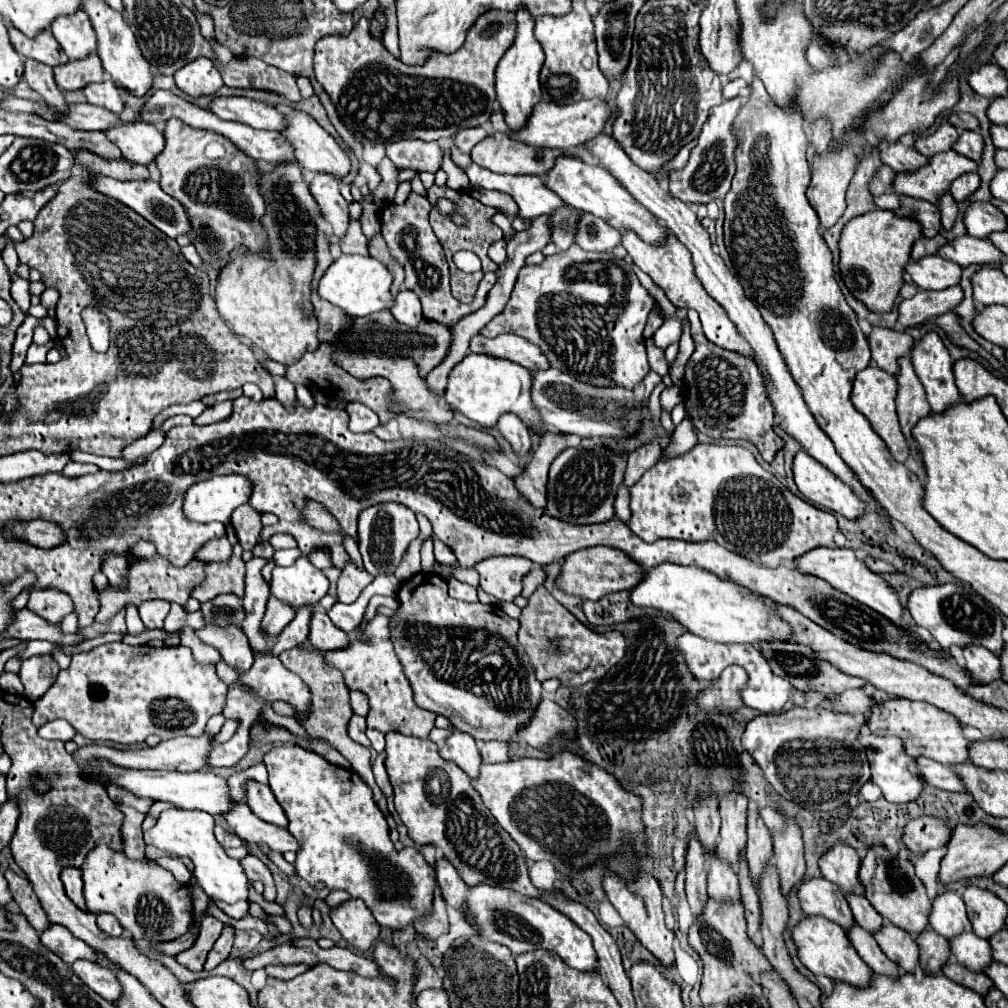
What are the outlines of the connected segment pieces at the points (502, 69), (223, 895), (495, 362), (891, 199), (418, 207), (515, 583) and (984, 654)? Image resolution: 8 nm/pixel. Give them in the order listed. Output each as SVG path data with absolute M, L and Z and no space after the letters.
M521 7L519 11L515 11L515 19L517 19L515 41L513 41L513 45L507 49L507 53L501 57L501 61L497 65L497 71L495 71L495 87L497 87L497 101L503 107L507 125L511 129L521 129L521 125L525 125L525 121L527 121L533 105L541 99L539 71L541 71L543 61L545 61L545 53L541 49L541 43L533 35L535 19L529 13L529 9Z
M171 807L161 811L157 825L145 833L145 843L155 845L161 851L167 851L175 857L189 857L195 865L193 875L197 877L203 891L211 897L211 901L229 917L241 919L247 913L247 883L249 879L243 873L239 861L231 859L219 841L213 835L215 819L209 813Z
M485 353L465 355L465 359L457 363L449 373L445 399L451 409L461 411L465 417L477 421L481 427L497 425L499 415L507 411L517 413L523 423L527 423L535 431L543 425L537 409L531 403L531 371L501 357L489 357Z
M893 191L893 193L887 193L887 195L875 197L875 205L879 209L891 209L891 211L895 211L895 209L901 207L901 195Z
M411 193L403 205L395 205L395 203L385 205L381 209L381 235L389 247L389 253L405 269L405 287L411 289L421 299L425 319L431 319L431 321L437 321L443 325L453 325L459 317L483 307L489 289L497 281L496 273L484 274L475 293L475 299L469 305L457 301L451 295L449 267L447 267L443 247L429 225L429 201L427 201L427 197Z
M489 557L487 561L477 563L477 571L481 575L479 585L499 601L513 601L521 593L521 577L527 575L531 567L533 561L525 561L525 557Z
M965 645L961 651L965 657L965 667L977 683L991 683L1001 677L999 657L989 653L983 645Z

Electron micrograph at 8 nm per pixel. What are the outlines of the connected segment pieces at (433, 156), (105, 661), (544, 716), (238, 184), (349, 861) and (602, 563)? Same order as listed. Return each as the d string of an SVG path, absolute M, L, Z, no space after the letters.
M409 139L409 141L397 141L387 145L387 157L395 163L397 169L435 173L441 165L443 149L439 147L439 143Z
M105 643L87 653L73 655L67 669L59 671L57 681L49 691L33 703L33 723L37 727L53 721L65 719L73 725L77 733L93 741L115 741L123 745L141 745L149 735L159 735L161 739L171 739L179 735L201 735L205 723L211 715L221 713L227 695L227 685L219 681L213 665L199 665L191 657L191 649L177 647L129 647L125 643Z
M541 697L539 705L533 711L533 717L529 719L529 723L517 729L517 735L529 745L545 749L545 745L555 733L567 733L569 737L573 737L575 725L575 719L563 707L559 707L551 699Z
M169 119L163 135L165 149L155 161L161 171L161 189L187 207L193 223L193 245L205 265L219 271L235 245L245 245L251 251L261 249L263 227L259 225L259 219L263 217L263 197L257 191L259 169L255 163L225 137L193 129L179 119Z
M299 745L273 747L269 753L265 753L263 763L269 771L269 787L289 819L287 831L299 843L295 869L301 879L305 879L309 885L323 883L329 891L343 889L353 899L363 899L381 927L405 929L413 921L433 913L433 891L437 887L435 869L415 847L405 847L401 851L395 849L385 815L379 811L371 789L365 785L365 781L361 781L361 777L357 777L357 773L331 765L321 755Z
M589 547L589 549L581 549L581 551L565 557L565 561L561 565L561 573L555 579L555 585L557 585L557 589L565 591L567 595L577 595L581 599L597 601L609 593L633 589L641 581L641 575L643 575L641 571L643 571L641 565L637 565L635 561L631 561L629 557L625 557L625 553L621 553L617 549Z

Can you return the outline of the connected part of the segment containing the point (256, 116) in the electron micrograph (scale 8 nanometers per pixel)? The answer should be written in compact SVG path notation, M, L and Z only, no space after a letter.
M213 97L209 109L221 119L241 121L253 129L281 131L285 127L285 119L275 107L249 97Z

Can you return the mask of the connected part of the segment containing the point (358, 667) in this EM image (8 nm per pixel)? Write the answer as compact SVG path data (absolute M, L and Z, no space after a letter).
M377 615L371 625L365 627L365 641L351 641L345 649L337 649L333 653L321 653L325 665L335 667L341 671L347 689L363 691L369 697L369 713L367 713L367 727L377 731L401 731L405 735L415 737L429 737L431 729L435 727L435 713L425 711L415 705L411 685L403 673L403 667L393 651L389 641L389 619Z

